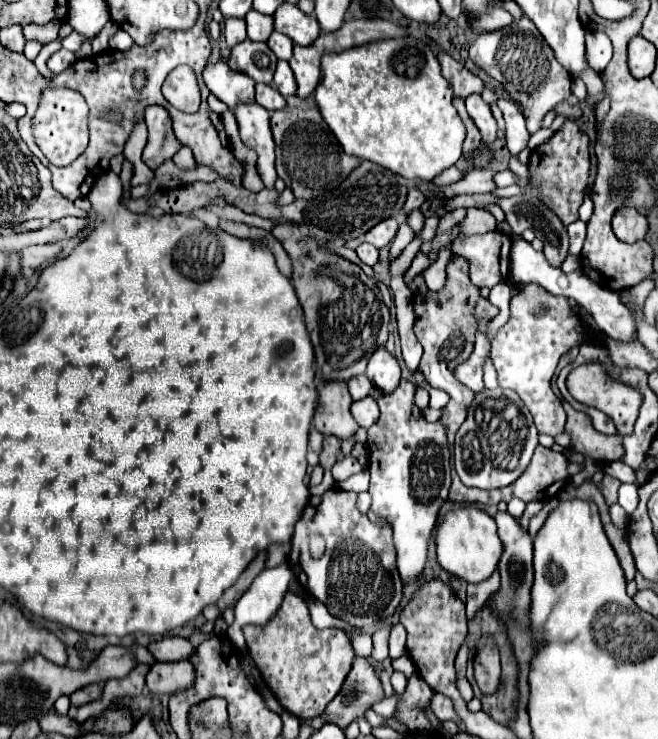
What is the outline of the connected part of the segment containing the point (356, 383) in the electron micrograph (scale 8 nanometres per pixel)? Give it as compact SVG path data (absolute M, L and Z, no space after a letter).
M365 375L353 377L353 381L349 381L349 393L351 393L353 401L361 401L363 397L367 397L371 393L371 389L373 389L373 385Z

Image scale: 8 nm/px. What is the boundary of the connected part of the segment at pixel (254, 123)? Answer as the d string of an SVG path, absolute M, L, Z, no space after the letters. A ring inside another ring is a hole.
M241 103L233 109L233 115L239 125L241 141L255 149L259 155L257 171L263 179L265 187L273 187L277 173L275 173L275 143L269 129L269 111L263 109L259 103Z

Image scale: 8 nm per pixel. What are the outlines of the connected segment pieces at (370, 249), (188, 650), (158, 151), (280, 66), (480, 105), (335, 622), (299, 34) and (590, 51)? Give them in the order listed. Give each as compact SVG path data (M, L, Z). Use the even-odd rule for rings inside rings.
M361 243L361 245L359 245L355 251L357 251L359 259L361 259L363 263L367 263L369 267L373 267L373 265L377 263L377 259L379 259L377 249L375 249L373 245L369 245L369 243Z
M163 637L159 641L149 643L147 649L155 657L155 661L179 661L187 659L195 651L191 643L183 637Z
M153 105L145 109L145 123L149 129L147 145L143 149L143 161L151 167L157 169L165 159L171 159L181 143L177 141L173 127L171 127L171 117L165 107Z
M279 61L277 63L277 71L275 71L275 79L273 79L277 91L283 95L283 97L289 97L289 95L295 95L297 93L297 83L295 83L295 77L293 77L293 71L289 67L287 61Z
M477 93L469 95L469 97L465 99L465 103L467 103L467 113L469 113L469 117L473 119L473 123L477 125L477 129L479 129L481 135L483 135L485 145L491 145L491 143L495 141L495 137L497 137L497 123L495 123L495 119L493 119L493 115L491 115L489 105L487 105L487 103L481 99L481 95L477 95Z
M311 599L309 603L309 611L311 611L311 619L323 629L323 627L339 627L339 629L351 629L351 625L349 623L345 623L345 621L341 621L341 619L337 619L337 617L333 617L329 611L327 611L327 607L321 603L321 601L317 601L317 599Z
M283 3L275 13L275 31L287 35L297 45L309 45L321 33L319 23L313 15L305 15L297 5Z
M587 31L585 33L585 47L587 47L587 63L591 69L601 73L611 61L611 41L601 31Z

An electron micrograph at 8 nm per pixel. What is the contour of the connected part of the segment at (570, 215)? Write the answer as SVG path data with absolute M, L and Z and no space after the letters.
M565 121L563 127L549 141L531 151L529 171L539 183L539 197L561 219L563 225L569 225L579 219L577 209L581 207L585 197L589 169L589 137L583 131L579 131L579 127L573 121Z

